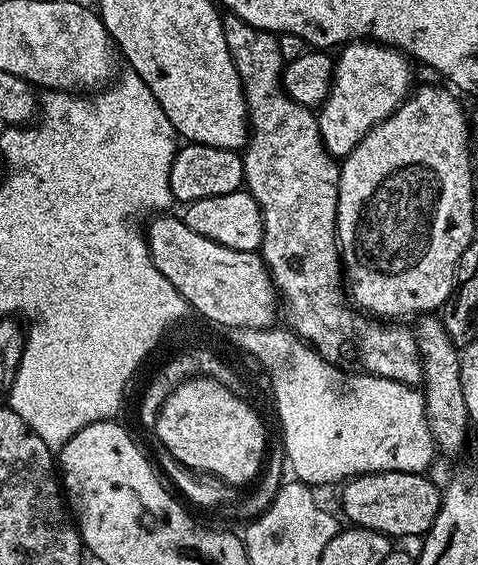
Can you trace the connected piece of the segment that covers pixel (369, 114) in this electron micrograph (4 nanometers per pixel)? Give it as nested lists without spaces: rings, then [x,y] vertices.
[[[370,40],[348,42],[338,54],[333,62],[331,90],[323,105],[318,107],[317,117],[325,148],[332,158],[342,160],[365,140],[370,130],[385,121],[407,99],[413,89],[413,62],[402,50]]]

